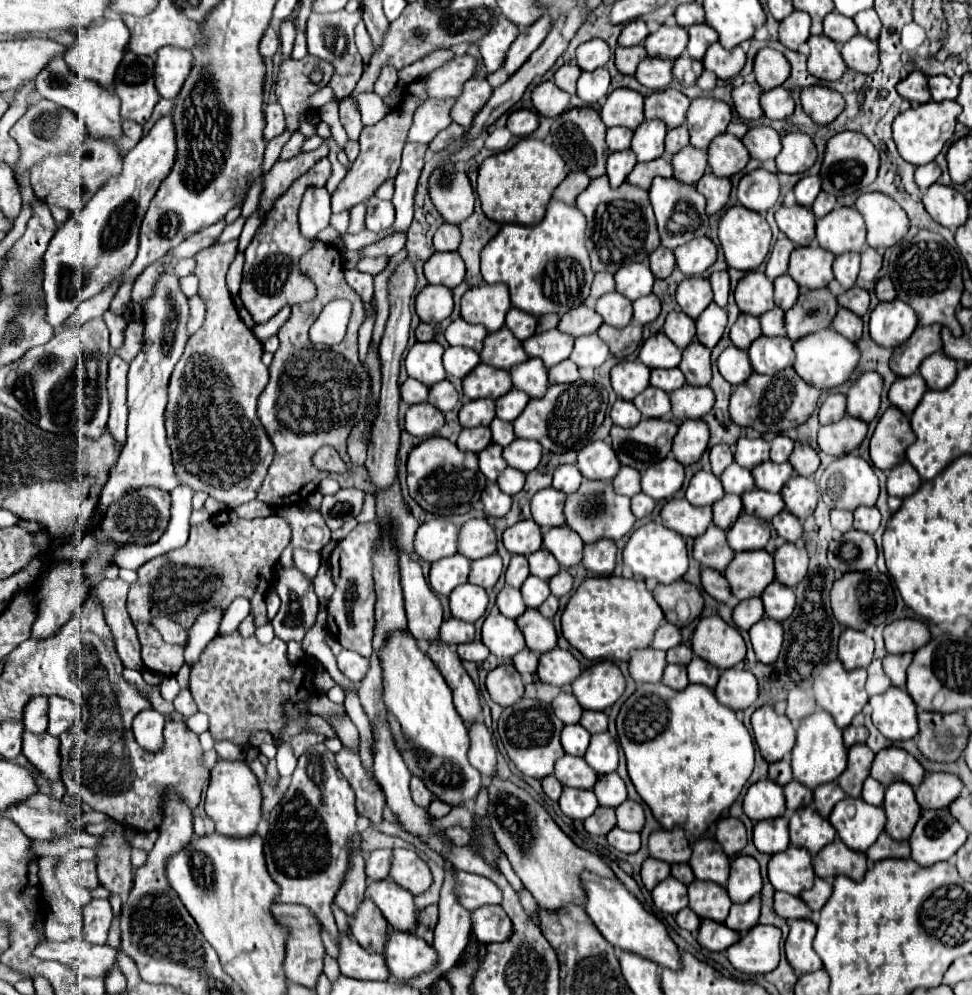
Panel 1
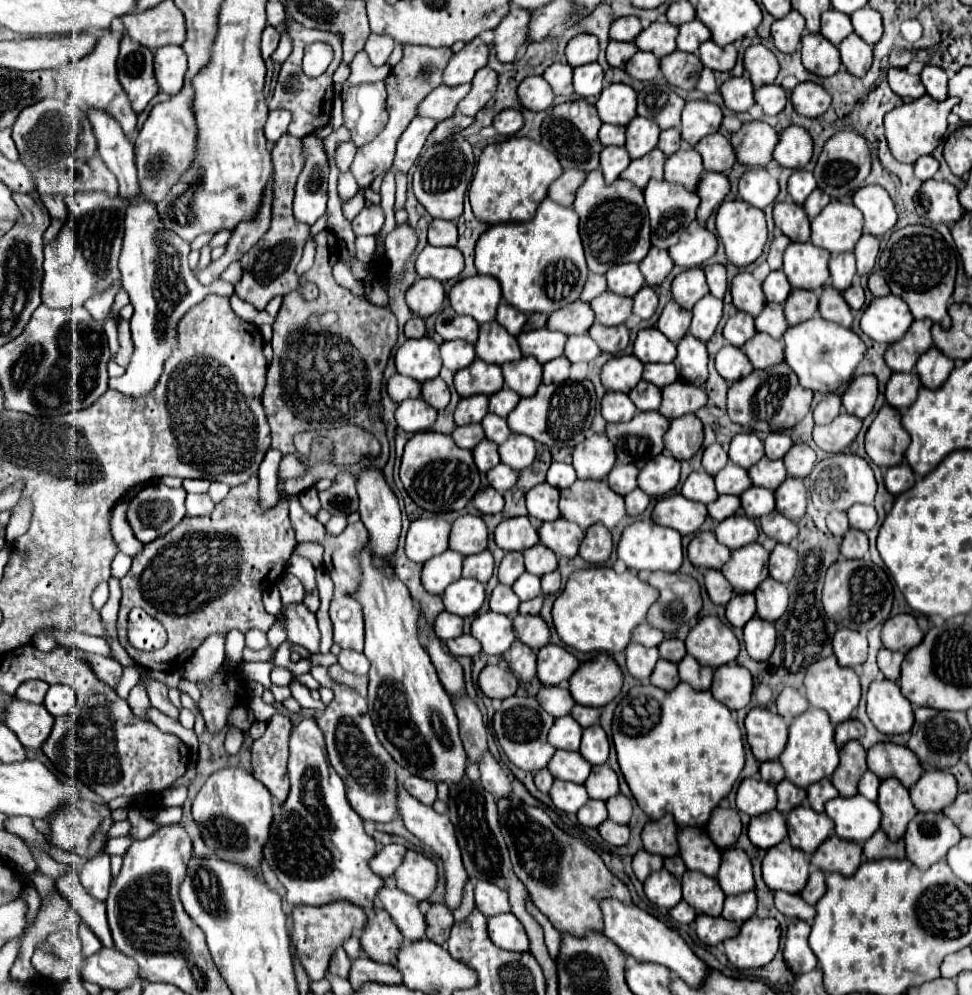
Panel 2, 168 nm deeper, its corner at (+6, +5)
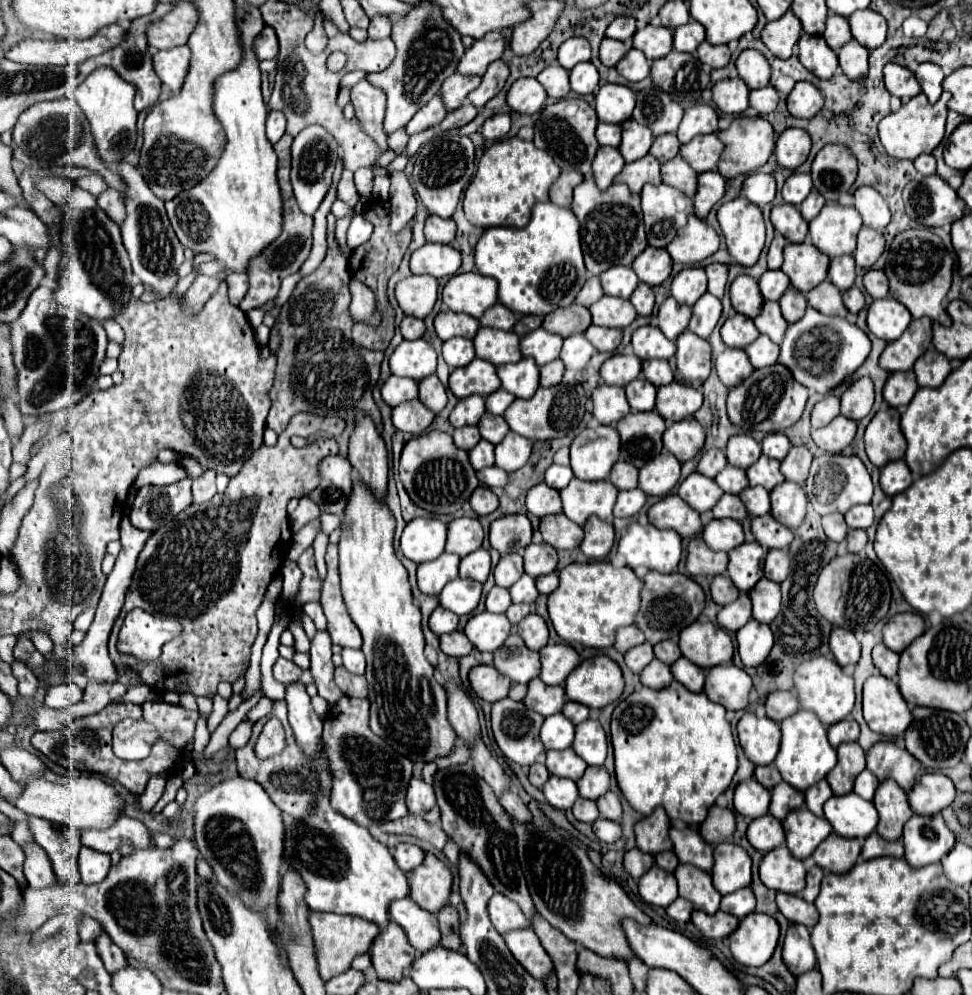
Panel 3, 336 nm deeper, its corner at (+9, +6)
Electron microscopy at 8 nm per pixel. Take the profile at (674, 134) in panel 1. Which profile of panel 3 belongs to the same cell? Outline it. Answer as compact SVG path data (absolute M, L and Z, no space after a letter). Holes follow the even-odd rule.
M661 134L653 140L653 146L649 152L663 164L663 162L671 160L673 156L677 156L679 148L681 148L681 144L679 144L675 134Z

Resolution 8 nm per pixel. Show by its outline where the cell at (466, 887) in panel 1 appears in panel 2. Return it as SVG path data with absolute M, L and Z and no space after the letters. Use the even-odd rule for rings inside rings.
M476 881L474 897L476 897L476 907L478 907L486 917L502 915L502 913L510 913L508 893L502 891L500 887L492 885L492 883Z

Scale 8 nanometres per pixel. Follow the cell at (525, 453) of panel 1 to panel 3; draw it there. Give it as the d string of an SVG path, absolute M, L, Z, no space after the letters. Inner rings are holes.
M509 432L497 446L495 446L495 464L501 466L505 472L515 472L521 466L525 466L525 462L531 456L531 448L533 442Z

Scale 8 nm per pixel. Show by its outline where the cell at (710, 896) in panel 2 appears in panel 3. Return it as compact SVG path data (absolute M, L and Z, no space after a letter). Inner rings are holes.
M679 864L675 878L679 882L679 896L693 902L697 910L703 910L707 914L715 914L719 910L721 894L717 894L709 872L697 870L689 864Z

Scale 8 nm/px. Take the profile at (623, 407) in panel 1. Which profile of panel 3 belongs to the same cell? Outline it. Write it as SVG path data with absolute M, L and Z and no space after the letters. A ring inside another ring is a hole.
M601 384L591 394L593 400L593 416L601 424L615 424L625 414L631 412L631 406L625 398L625 390L609 384Z

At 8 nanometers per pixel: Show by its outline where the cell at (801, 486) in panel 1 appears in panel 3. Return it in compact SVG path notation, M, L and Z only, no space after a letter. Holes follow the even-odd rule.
M783 482L771 490L771 514L781 524L795 530L805 518L805 490L795 482Z

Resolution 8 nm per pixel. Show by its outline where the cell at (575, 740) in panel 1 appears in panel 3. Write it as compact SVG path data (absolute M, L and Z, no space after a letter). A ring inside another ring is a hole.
M563 714L547 716L541 726L541 742L547 750L569 748L573 744L573 734L575 734L575 726Z

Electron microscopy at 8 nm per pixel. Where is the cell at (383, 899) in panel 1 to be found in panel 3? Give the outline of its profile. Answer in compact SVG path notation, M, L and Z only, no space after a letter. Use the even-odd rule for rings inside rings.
M411 898L393 900L389 904L389 916L405 930L409 944L417 952L431 950L433 946L439 944L441 934L439 934L437 918L427 910L419 908Z

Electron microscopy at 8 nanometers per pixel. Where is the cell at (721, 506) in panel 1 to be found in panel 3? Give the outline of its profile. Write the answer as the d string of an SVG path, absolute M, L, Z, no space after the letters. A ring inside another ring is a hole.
M723 494L711 512L715 518L733 518L733 520L743 520L749 516L741 498L735 494Z

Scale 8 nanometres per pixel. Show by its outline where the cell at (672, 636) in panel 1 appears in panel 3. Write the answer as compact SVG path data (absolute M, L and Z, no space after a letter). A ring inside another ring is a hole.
M631 624L631 626L625 626L625 628L621 628L621 630L617 630L617 640L615 640L615 648L621 652L621 654L625 654L629 648L633 648L633 646L639 646L639 644L643 644L645 642L645 634L635 626L635 624Z

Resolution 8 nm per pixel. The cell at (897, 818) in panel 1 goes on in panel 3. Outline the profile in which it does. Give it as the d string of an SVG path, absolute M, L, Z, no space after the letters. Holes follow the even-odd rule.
M883 780L875 792L873 804L879 812L877 834L885 840L899 840L903 824L913 816L907 804L907 794L897 786L897 782Z

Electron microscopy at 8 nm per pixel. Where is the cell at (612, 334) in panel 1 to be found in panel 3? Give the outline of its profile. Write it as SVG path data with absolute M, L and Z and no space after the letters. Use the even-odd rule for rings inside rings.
M591 324L585 332L587 340L599 350L599 352L615 352L615 348L621 344L623 332L615 330L615 328L601 328Z

